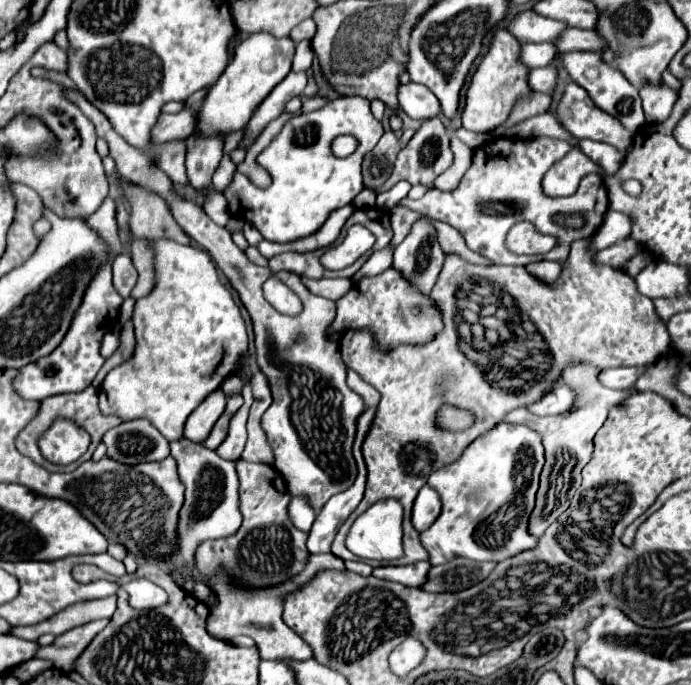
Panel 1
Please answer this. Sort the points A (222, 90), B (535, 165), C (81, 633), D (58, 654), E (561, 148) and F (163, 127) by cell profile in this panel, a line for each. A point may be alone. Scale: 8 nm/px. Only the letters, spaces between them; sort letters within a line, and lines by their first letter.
A
B E
C D
F

